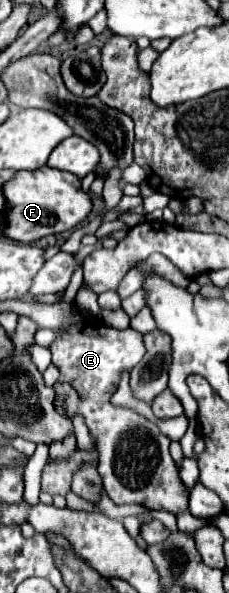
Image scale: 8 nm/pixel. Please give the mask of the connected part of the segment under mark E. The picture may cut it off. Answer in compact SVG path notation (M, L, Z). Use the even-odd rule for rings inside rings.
M75 310L55 332L57 338L49 350L53 352L53 364L59 368L61 376L53 388L57 398L63 398L67 418L81 416L95 438L99 450L97 470L109 498L115 504L139 504L149 510L167 510L175 516L185 512L189 488L179 478L179 468L169 454L171 440L161 434L155 422L131 408L111 402L121 374L131 372L145 354L143 334L133 328L111 328L103 324L99 316L81 310Z

